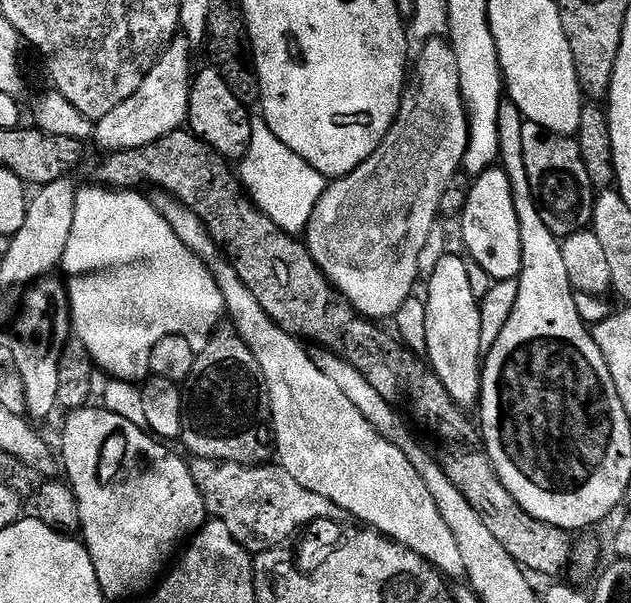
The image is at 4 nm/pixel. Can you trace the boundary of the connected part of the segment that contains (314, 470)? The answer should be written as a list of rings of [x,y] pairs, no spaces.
[[[158,193],[155,196],[152,199],[153,205],[162,214],[164,221],[172,225],[172,233],[176,233],[182,244],[200,262],[206,264],[207,269],[212,273],[222,294],[224,311],[228,319],[230,315],[229,322],[237,329],[244,345],[248,345],[252,357],[256,357],[256,365],[260,365],[260,373],[266,382],[266,394],[270,396],[272,443],[276,448],[276,459],[278,455],[277,462],[280,466],[288,473],[292,473],[292,477],[296,477],[296,481],[300,481],[304,489],[312,489],[312,493],[320,493],[320,497],[328,497],[328,501],[340,505],[340,509],[347,516],[355,515],[362,522],[359,524],[412,549],[412,553],[416,553],[426,563],[430,563],[447,580],[465,580],[464,557],[460,557],[460,547],[456,545],[456,537],[452,537],[452,529],[448,529],[444,517],[440,517],[440,509],[436,509],[436,501],[432,501],[432,495],[428,493],[420,473],[412,469],[408,457],[404,457],[402,450],[392,445],[383,435],[376,433],[376,429],[372,429],[372,425],[364,421],[360,409],[356,409],[356,405],[352,405],[352,401],[344,397],[344,392],[330,378],[324,377],[324,373],[316,369],[311,352],[309,350],[306,352],[302,348],[305,346],[295,336],[280,329],[264,313],[264,309],[260,309],[260,303],[256,301],[256,297],[252,297],[252,293],[248,293],[248,287],[240,281],[233,263],[219,251],[214,244],[214,238],[208,233],[198,214],[165,193]]]

